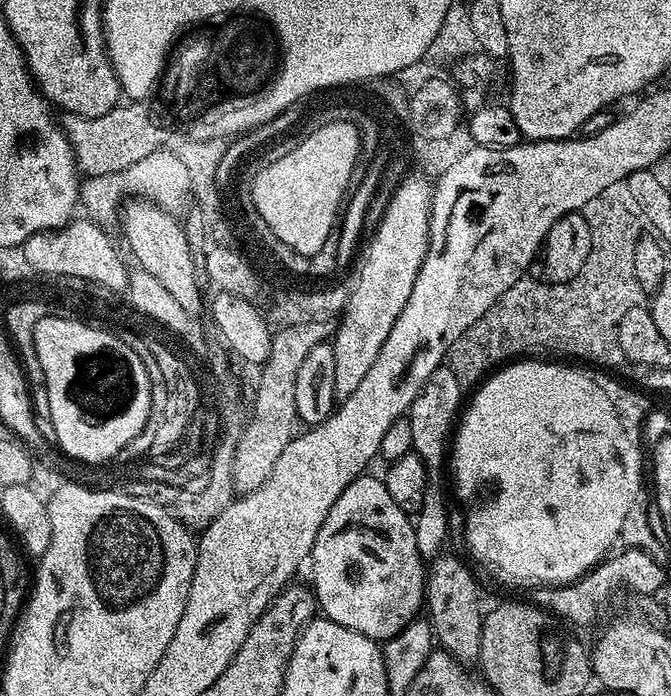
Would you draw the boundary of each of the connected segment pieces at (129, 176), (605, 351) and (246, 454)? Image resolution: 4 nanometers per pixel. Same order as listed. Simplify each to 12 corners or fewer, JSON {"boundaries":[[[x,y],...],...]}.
{"boundaries":[[[146,154],[125,172],[89,176],[79,203],[101,226],[125,199],[177,210],[192,192],[183,155]],[[625,181],[580,213],[590,254],[550,282],[532,348],[614,366],[644,220]],[[327,319],[273,333],[237,442],[236,492],[258,489],[297,427],[295,379],[334,332]]]}

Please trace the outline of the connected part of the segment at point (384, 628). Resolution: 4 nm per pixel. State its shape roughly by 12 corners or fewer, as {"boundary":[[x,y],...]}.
{"boundary":[[379,475],[330,506],[311,587],[383,642],[417,619],[426,564]]}

